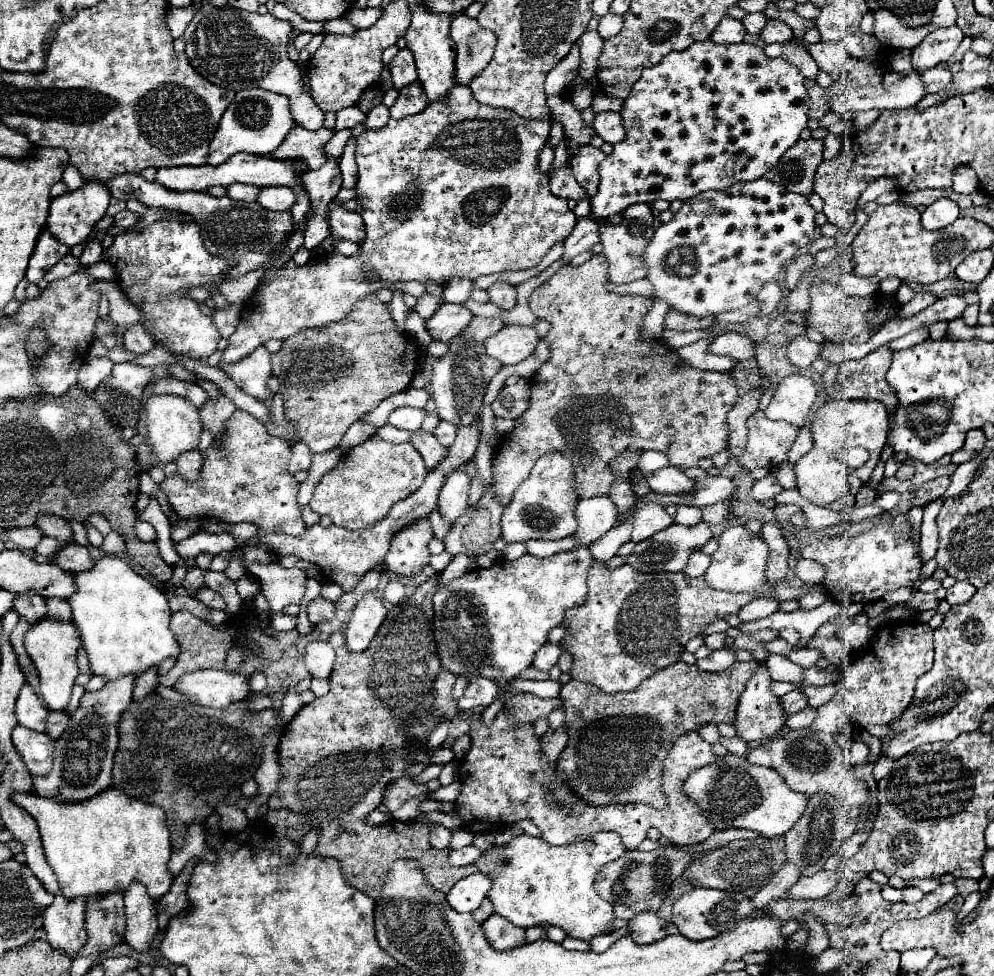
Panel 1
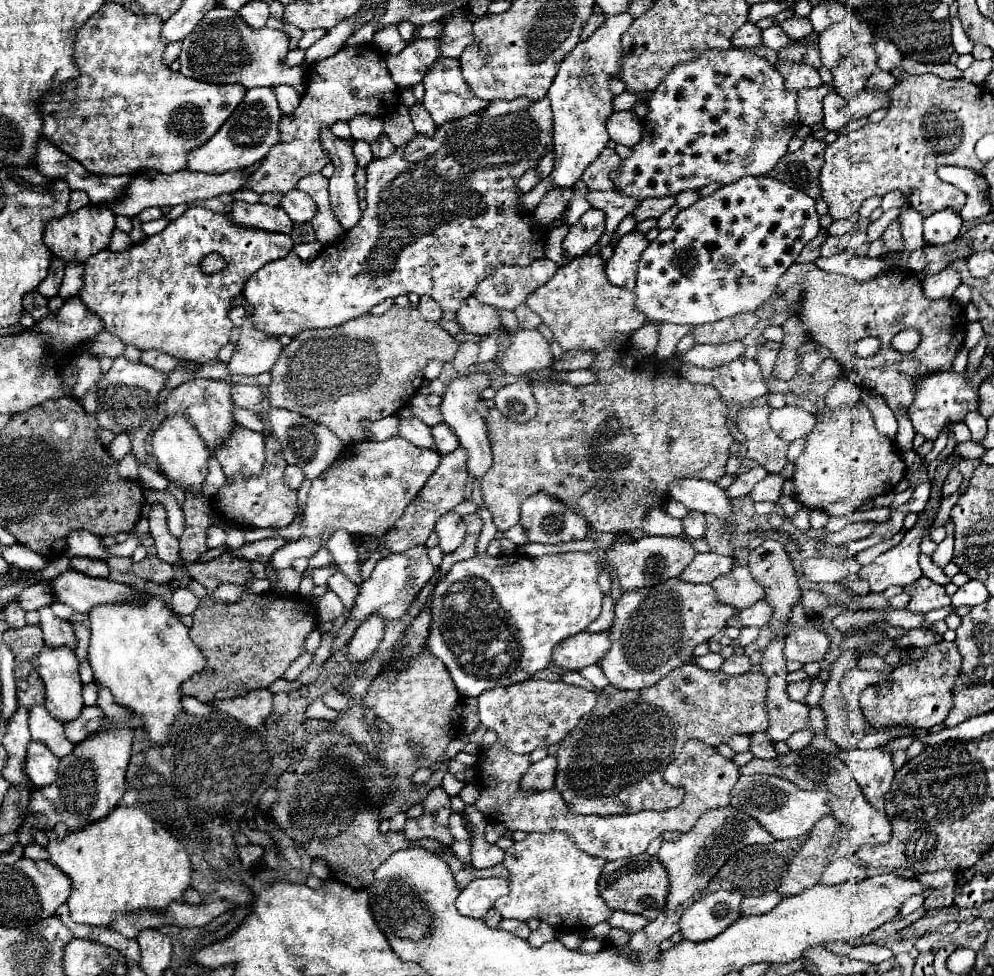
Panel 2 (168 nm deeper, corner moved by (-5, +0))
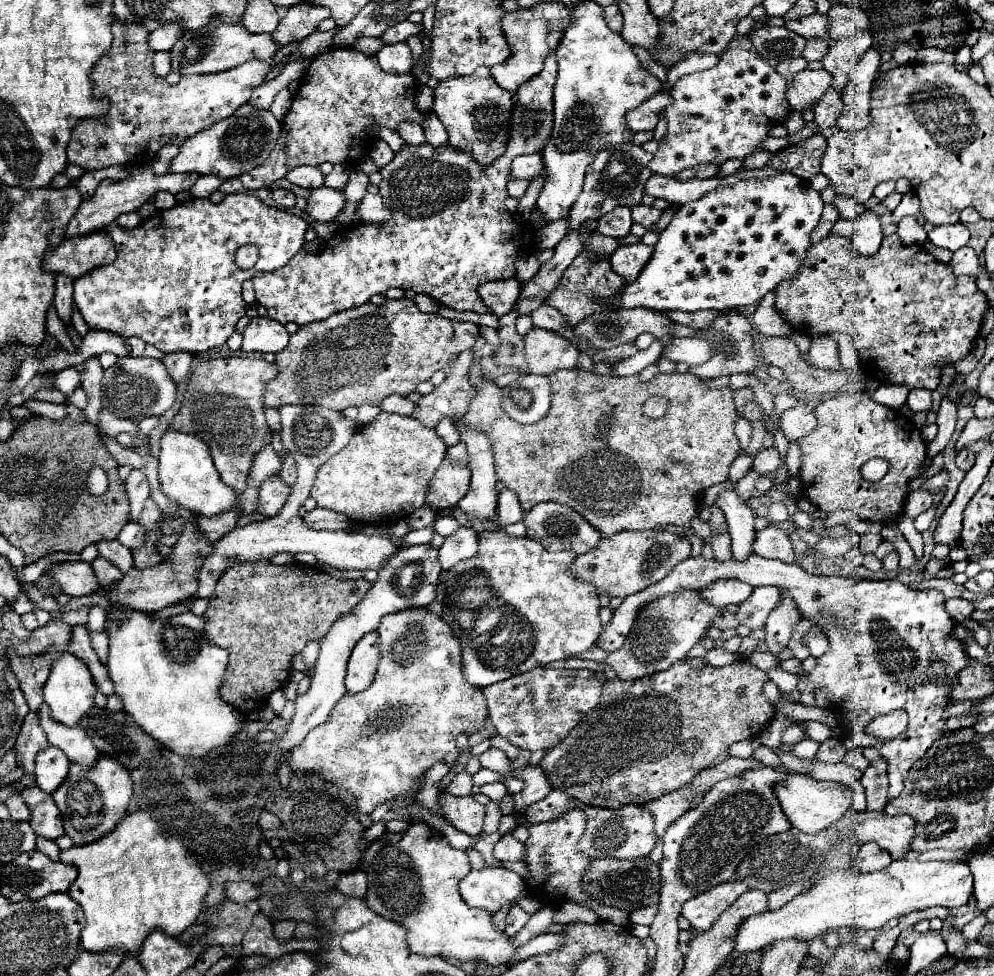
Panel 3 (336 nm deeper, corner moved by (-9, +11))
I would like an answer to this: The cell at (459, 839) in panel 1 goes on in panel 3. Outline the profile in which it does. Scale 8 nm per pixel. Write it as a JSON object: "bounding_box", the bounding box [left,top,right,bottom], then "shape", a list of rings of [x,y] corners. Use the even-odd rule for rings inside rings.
{"bounding_box":[459,866,527,912],"shape":[[[503,866],[471,870],[461,882],[459,892],[469,906],[497,912],[507,902],[517,902],[527,894],[523,878]]]}

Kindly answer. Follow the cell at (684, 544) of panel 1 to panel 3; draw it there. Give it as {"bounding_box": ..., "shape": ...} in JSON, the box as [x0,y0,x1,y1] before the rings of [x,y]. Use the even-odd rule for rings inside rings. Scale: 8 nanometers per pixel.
{"bounding_box":[575,530,691,598],"shape":[[[657,530],[617,532],[609,538],[603,538],[597,548],[575,558],[575,572],[579,578],[593,582],[599,588],[599,592],[609,592],[611,596],[627,598],[663,580],[681,560],[689,556],[691,556],[691,544],[683,536]]]}

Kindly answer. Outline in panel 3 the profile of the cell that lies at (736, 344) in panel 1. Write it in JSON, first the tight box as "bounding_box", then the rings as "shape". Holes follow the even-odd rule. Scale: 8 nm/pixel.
{"bounding_box":[665,336,715,364],"shape":[[[699,336],[693,338],[673,338],[673,342],[665,348],[665,356],[671,362],[685,362],[685,364],[703,364],[713,356],[715,346]]]}

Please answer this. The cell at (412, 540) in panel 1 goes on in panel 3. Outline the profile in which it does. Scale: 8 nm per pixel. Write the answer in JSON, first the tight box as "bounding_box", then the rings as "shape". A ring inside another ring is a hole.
{"bounding_box":[263,544,441,774],"shape":[[[431,544],[423,546],[409,546],[409,548],[399,548],[393,556],[385,560],[385,564],[379,568],[379,578],[377,582],[371,584],[369,592],[361,598],[361,602],[347,614],[343,614],[331,630],[325,634],[325,638],[319,642],[321,644],[321,654],[315,664],[315,674],[311,676],[311,686],[305,694],[297,696],[295,700],[295,716],[291,720],[289,730],[281,738],[279,744],[273,746],[271,754],[263,762],[265,774],[275,772],[279,766],[279,756],[283,750],[291,750],[297,744],[303,742],[303,738],[319,724],[323,724],[337,704],[337,700],[345,694],[345,674],[347,674],[347,660],[353,650],[353,646],[367,634],[369,630],[375,630],[381,622],[383,616],[387,614],[397,614],[401,610],[411,610],[411,608],[423,608],[435,598],[435,586],[437,578],[441,572],[441,564],[437,560],[437,548]]]}

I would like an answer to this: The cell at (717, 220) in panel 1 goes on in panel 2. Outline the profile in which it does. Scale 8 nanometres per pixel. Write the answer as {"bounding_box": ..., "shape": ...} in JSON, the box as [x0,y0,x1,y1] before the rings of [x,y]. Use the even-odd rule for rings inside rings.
{"bounding_box":[637,177,821,325],"shape":[[[743,177],[733,185],[723,185],[709,197],[683,209],[669,229],[659,231],[639,261],[637,273],[637,311],[657,323],[703,325],[761,307],[777,287],[779,277],[799,257],[801,249],[817,237],[821,225],[815,199],[773,179]]]}

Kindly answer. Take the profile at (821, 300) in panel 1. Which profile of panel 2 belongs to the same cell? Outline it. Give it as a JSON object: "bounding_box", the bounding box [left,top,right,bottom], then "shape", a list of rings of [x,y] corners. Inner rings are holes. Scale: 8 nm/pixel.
{"bounding_box":[777,263,965,451],"shape":[[[793,263],[781,277],[777,291],[785,293],[795,283],[803,285],[803,299],[797,317],[805,325],[809,337],[827,347],[831,355],[839,359],[847,379],[885,397],[899,421],[895,441],[901,451],[909,451],[913,443],[913,425],[907,409],[913,403],[913,385],[917,385],[917,377],[925,377],[925,373],[951,369],[953,359],[965,341],[965,309],[955,299],[927,299],[921,279],[905,267],[891,267],[883,277],[875,277],[873,281],[853,281],[845,275],[825,273],[815,263]],[[907,327],[919,329],[923,335],[919,347],[909,355],[889,347],[891,339]],[[865,337],[879,339],[881,347],[873,357],[859,359],[855,355],[855,343]]]}

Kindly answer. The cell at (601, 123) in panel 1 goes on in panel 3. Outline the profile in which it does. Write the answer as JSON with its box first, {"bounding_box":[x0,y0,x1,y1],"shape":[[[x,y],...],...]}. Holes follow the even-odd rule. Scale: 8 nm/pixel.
{"bounding_box":[625,92,669,132],"shape":[[[657,92],[651,98],[647,98],[641,106],[629,110],[625,114],[627,120],[627,128],[631,132],[641,132],[641,130],[655,130],[659,114],[665,110],[665,106],[669,106],[669,94],[665,92]]]}

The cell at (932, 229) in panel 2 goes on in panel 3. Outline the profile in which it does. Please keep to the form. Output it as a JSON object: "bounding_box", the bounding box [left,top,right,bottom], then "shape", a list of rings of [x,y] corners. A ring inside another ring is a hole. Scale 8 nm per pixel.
{"bounding_box":[927,222,969,252],"shape":[[[957,222],[957,224],[935,226],[927,236],[929,236],[929,242],[933,242],[935,246],[941,246],[941,248],[955,252],[957,248],[963,248],[967,244],[969,230],[967,230],[965,224]]]}

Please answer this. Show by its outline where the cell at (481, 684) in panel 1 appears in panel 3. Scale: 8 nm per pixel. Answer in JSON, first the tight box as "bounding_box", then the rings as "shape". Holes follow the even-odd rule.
{"bounding_box":[483,668,601,750],"shape":[[[533,668],[525,674],[513,676],[509,680],[503,680],[499,684],[491,684],[487,688],[483,688],[485,700],[487,700],[487,710],[489,710],[489,718],[497,730],[499,736],[507,738],[513,746],[523,748],[523,750],[549,750],[553,746],[557,746],[581,720],[583,714],[587,714],[589,710],[593,710],[599,702],[601,696],[601,682],[595,678],[593,672],[589,670],[555,670],[555,668]]]}

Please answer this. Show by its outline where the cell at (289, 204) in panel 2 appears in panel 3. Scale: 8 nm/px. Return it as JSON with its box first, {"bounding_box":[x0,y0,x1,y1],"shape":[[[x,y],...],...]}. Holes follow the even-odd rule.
{"bounding_box":[305,186,345,222],"shape":[[[321,186],[321,188],[309,190],[305,212],[307,212],[307,216],[311,216],[313,220],[331,222],[331,220],[337,216],[337,210],[341,210],[341,206],[345,206],[345,202],[341,202],[339,190]]]}

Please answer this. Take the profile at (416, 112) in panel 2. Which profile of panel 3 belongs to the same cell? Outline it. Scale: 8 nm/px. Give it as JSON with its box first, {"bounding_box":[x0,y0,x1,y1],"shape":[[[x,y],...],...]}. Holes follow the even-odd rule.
{"bounding_box":[423,114,449,146],"shape":[[[425,114],[425,120],[423,120],[423,130],[425,130],[425,138],[427,138],[427,142],[431,142],[433,146],[443,146],[443,144],[447,144],[449,140],[447,140],[447,134],[445,134],[445,128],[441,126],[441,122],[439,122],[439,118],[435,116],[435,114]]]}

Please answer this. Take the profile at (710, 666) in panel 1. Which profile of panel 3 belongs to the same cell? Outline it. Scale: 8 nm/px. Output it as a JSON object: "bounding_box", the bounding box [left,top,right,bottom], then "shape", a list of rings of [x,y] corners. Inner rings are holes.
{"bounding_box":[747,650,779,670],"shape":[[[755,650],[753,654],[749,654],[747,660],[749,660],[753,666],[757,666],[759,670],[769,670],[769,668],[773,668],[773,666],[779,664],[779,660],[773,658],[773,654],[769,654],[769,652],[759,652],[759,650]]]}

